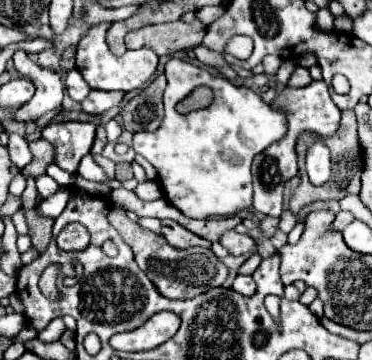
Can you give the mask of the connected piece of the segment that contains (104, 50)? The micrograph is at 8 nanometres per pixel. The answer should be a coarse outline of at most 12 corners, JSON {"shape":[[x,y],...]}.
{"shape":[[107,24],[77,44],[77,70],[95,90],[141,88],[157,68],[149,48],[111,58]]}

